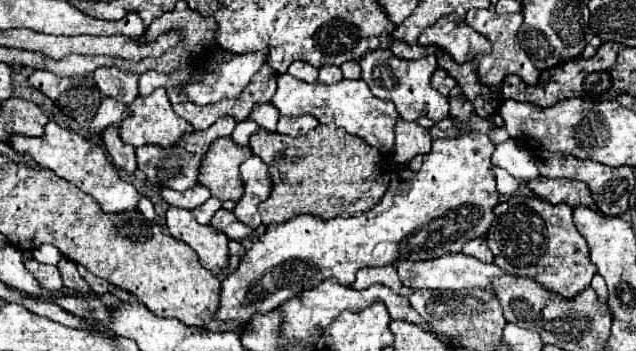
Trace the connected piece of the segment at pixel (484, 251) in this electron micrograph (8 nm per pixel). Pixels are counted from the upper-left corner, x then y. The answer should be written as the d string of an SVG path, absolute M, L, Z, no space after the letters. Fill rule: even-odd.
M478 237L478 239L468 241L468 243L464 245L462 253L472 255L472 257L484 261L484 263L492 263L492 259L494 259L492 253L490 253L490 249L488 249L488 245L486 245L486 239L484 239L484 237Z

